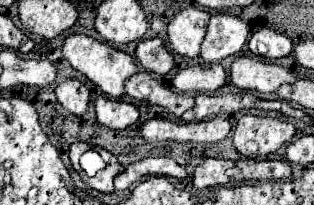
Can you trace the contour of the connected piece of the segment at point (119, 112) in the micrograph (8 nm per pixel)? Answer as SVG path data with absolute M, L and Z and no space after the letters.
M105 96L97 98L95 110L97 110L99 124L103 124L111 130L125 130L127 126L131 126L139 120L139 110L133 104L111 100Z

